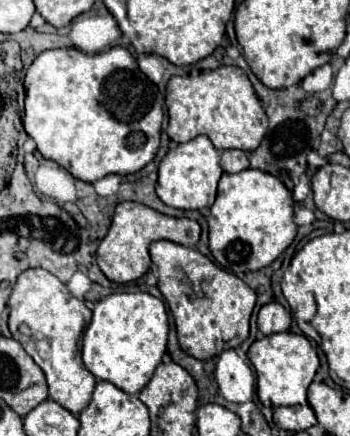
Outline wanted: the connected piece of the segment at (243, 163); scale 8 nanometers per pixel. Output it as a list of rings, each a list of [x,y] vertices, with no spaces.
[[[229,149],[221,153],[221,167],[225,173],[239,173],[249,167],[249,157],[245,151]]]

